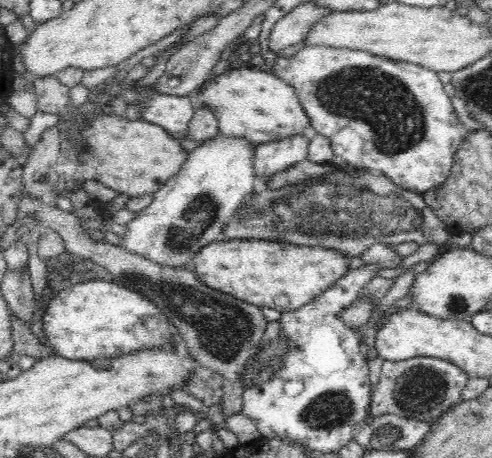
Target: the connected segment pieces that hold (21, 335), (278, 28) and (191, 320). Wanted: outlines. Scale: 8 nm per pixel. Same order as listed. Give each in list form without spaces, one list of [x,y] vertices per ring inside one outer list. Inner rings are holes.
[[[10,310],[10,326],[13,334],[13,352],[17,357],[20,356],[32,356],[36,359],[44,359],[46,354],[50,356],[56,356],[53,352],[52,345],[46,342],[40,343],[41,339],[38,340],[36,336],[30,331],[30,327],[24,324],[15,314],[11,314]]]
[[[311,2],[298,5],[278,19],[268,35],[268,46],[273,52],[298,44],[305,39],[309,28],[321,17],[331,13]]]
[[[24,192],[18,202],[18,216],[34,216],[38,222],[50,226],[62,236],[66,251],[93,261],[96,268],[105,267],[106,271],[114,274],[116,283],[131,288],[158,305],[160,311],[168,315],[174,330],[186,341],[186,350],[198,366],[212,369],[224,378],[227,389],[223,392],[220,404],[224,416],[242,411],[245,389],[240,382],[241,372],[267,329],[268,320],[262,308],[208,287],[194,271],[162,266],[107,241],[93,242],[73,212],[60,209],[54,202],[48,203],[48,199],[34,198]]]

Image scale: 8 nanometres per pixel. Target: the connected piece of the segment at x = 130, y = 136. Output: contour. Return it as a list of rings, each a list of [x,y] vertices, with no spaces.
[[[99,110],[99,115],[82,132],[81,138],[85,144],[78,144],[79,149],[85,149],[80,154],[81,164],[75,174],[79,183],[87,180],[95,180],[106,187],[128,196],[144,196],[150,192],[156,192],[164,187],[164,184],[171,180],[187,162],[188,153],[182,148],[182,144],[174,139],[164,128],[145,121],[128,120],[120,116],[112,115]]]

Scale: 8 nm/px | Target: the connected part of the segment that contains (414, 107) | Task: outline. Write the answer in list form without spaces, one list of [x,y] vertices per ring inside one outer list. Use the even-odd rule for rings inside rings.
[[[314,44],[290,57],[278,57],[272,70],[294,87],[311,127],[332,142],[337,161],[383,174],[418,194],[446,182],[455,152],[471,134],[460,122],[438,73],[424,65]]]

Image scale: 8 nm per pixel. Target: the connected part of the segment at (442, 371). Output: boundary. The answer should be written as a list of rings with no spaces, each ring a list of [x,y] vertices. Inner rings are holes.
[[[416,356],[384,361],[380,382],[371,394],[369,414],[380,416],[390,413],[431,423],[462,401],[461,394],[469,380],[466,372],[442,358]]]

